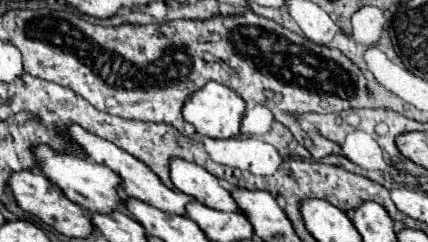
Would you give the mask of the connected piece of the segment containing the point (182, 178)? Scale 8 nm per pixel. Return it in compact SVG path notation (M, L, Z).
M172 159L170 175L178 191L194 195L194 199L204 203L206 207L212 207L218 211L236 211L236 213L242 211L234 201L232 193L226 191L220 185L218 177L208 173L204 167L184 159Z

